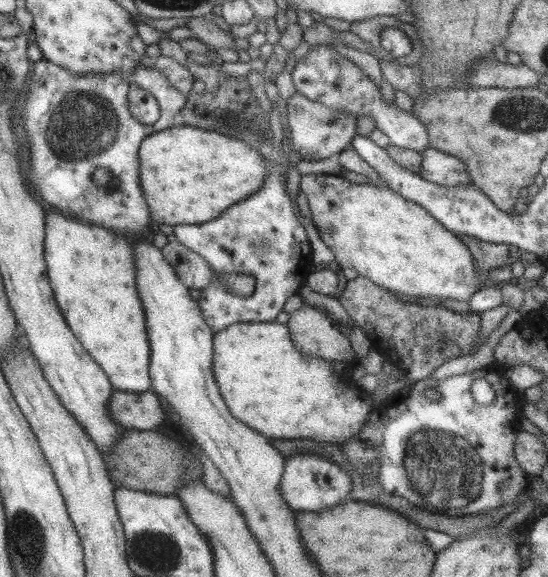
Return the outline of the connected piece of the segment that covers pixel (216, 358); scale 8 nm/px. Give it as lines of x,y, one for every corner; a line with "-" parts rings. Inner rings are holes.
276,321
236,322
213,333
211,370
230,415
271,440
310,438
336,445
351,441
361,431
367,417
373,414
368,412
368,404
360,397
362,391
342,385
328,363
323,359
302,357
292,345
287,325

